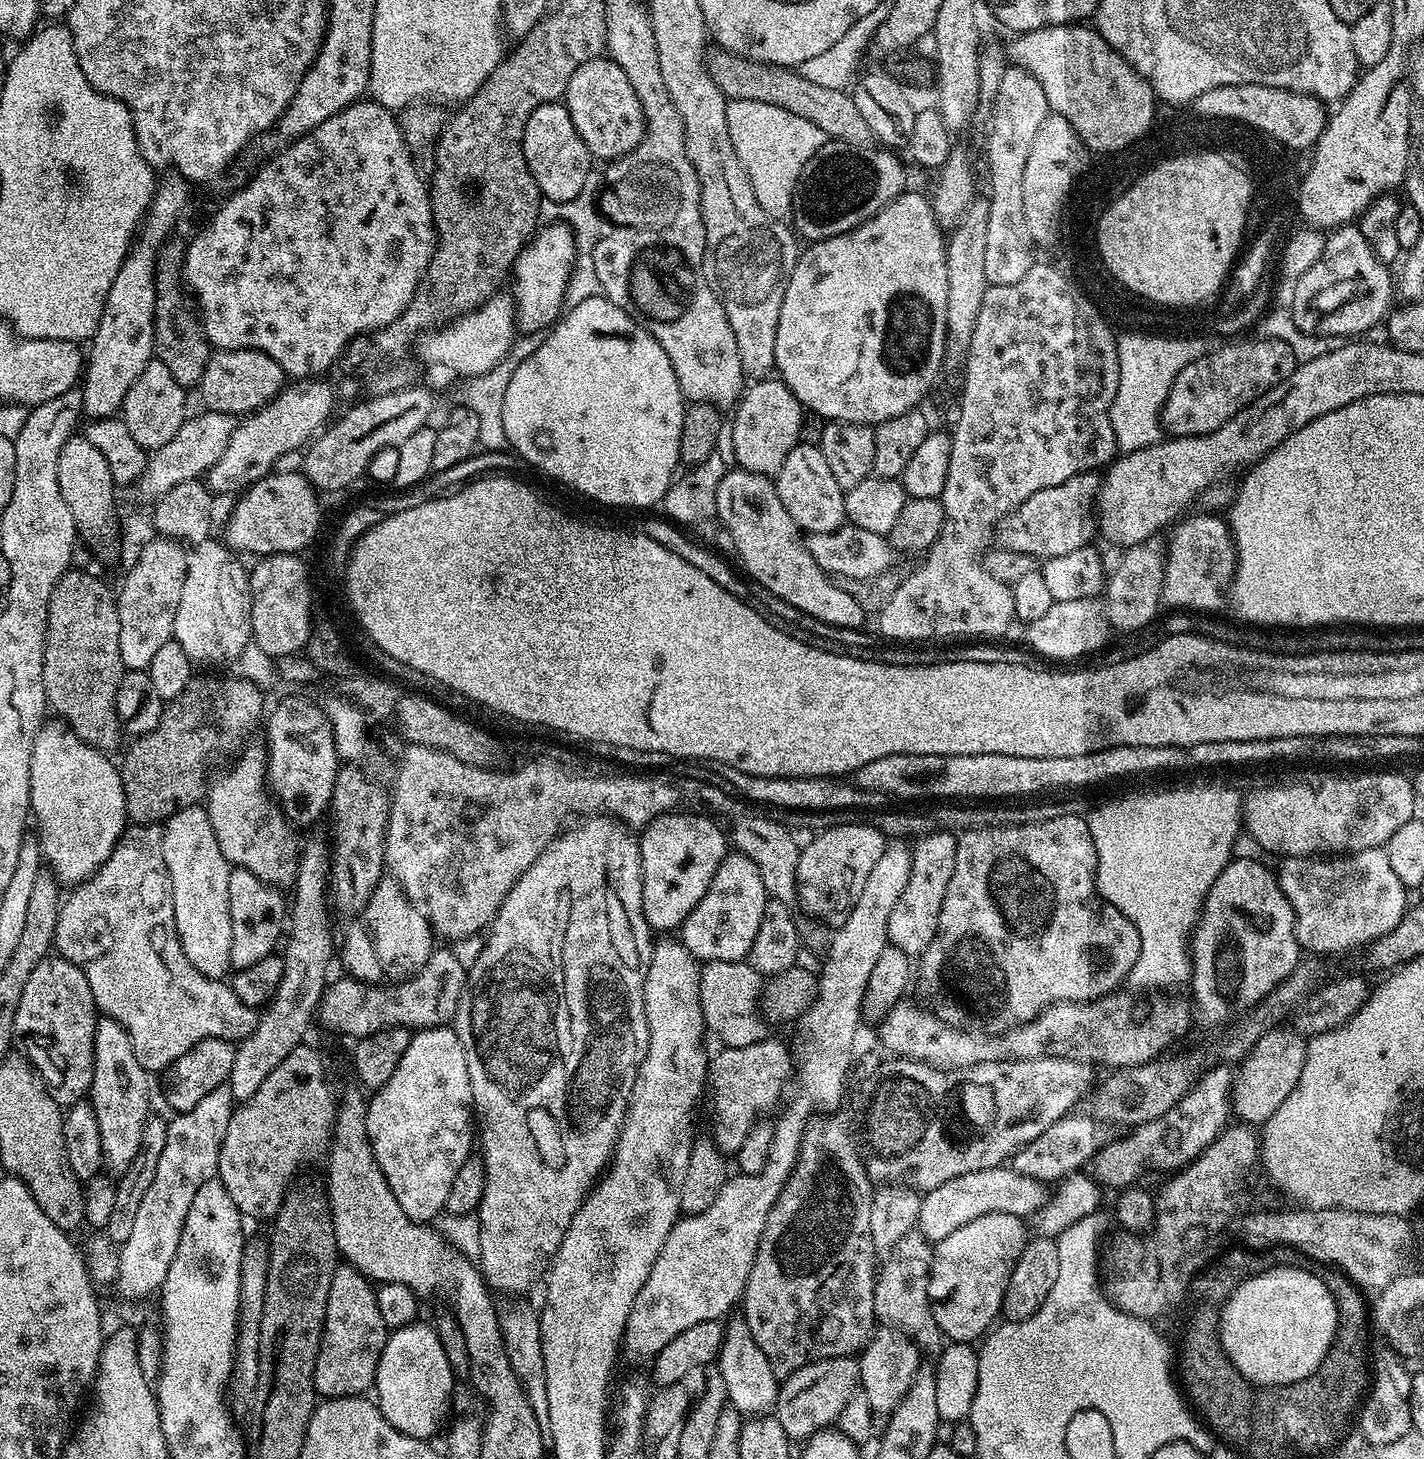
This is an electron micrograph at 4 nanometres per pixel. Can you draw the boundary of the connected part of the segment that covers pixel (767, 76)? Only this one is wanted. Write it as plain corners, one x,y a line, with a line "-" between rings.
709,51
706,56
708,73
710,78
714,78
714,86
718,86
718,90
722,90
728,100
766,102
782,110
790,110
790,114
798,114
798,118
814,122
814,126
818,126
818,130
822,130
828,140
868,144
873,139
870,126
866,126
851,91
843,92
840,88
819,84
795,68
775,68
772,64
759,64
732,52
715,51

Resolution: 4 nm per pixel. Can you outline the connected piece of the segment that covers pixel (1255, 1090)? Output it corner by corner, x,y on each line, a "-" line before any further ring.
1281,1026
1262,1034
1262,1038
1252,1045
1248,1057
1238,1065
1238,1075
1232,1082
1233,1113
1249,1126
1263,1126
1274,1110
1278,1110
1278,1106
1290,1098
1290,1090
1298,1086
1307,1049
1308,1040
1291,1027

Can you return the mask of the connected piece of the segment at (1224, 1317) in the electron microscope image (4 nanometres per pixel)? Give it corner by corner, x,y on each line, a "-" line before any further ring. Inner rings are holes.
1275,1268
1269,1272
1258,1274
1246,1282
1242,1282
1230,1294
1230,1298
1220,1309
1220,1344
1224,1347
1224,1353
1228,1356
1228,1361
1242,1373
1251,1384
1267,1384
1275,1386
1278,1384
1293,1384
1310,1374
1317,1372
1322,1366
1322,1362
1328,1356
1328,1351
1332,1349
1332,1344
1336,1341
1336,1327
1338,1326
1338,1310
1334,1306
1334,1298
1330,1290
1326,1290
1326,1282
1318,1278
1313,1272
1308,1272
1304,1268

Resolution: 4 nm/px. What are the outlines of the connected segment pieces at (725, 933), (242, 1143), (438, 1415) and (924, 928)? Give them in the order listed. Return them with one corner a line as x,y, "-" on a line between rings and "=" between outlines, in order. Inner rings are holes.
733,851
724,857
724,861
718,866
706,894
692,910
684,923
678,929
678,939
697,961
707,962
734,962
735,960
747,961
750,954
750,946
754,944
754,934
758,934
758,922
762,920
762,910
766,908
766,902
770,899
768,892
762,886
762,874
758,874
758,866
750,862
743,854
=
301,1046
270,1074
248,1100
233,1107
230,1126
218,1154
216,1176
226,1186
241,1217
271,1221
282,1206
296,1171
303,1164
323,1161
332,1142
338,1092
328,1081
324,1056
316,1048
=
413,1322
404,1325
403,1328
397,1328
389,1335
386,1346
382,1350
382,1358
378,1362
376,1371
376,1383
374,1385
375,1403
380,1412
402,1434
413,1436
419,1440
428,1440
439,1430
445,1427
448,1416
448,1403
452,1400
452,1380
454,1373
446,1350
442,1350
442,1342
438,1338
435,1327
431,1323
420,1324
=
934,832
921,836
911,845
912,865
910,876
906,882
906,890
902,890
902,898
894,905
888,922
888,943
893,948
902,950
910,958
918,958
930,946
938,930
938,914
942,914
942,898
946,898
946,886
950,886
950,874
954,874
954,854
956,853
956,836
950,832

